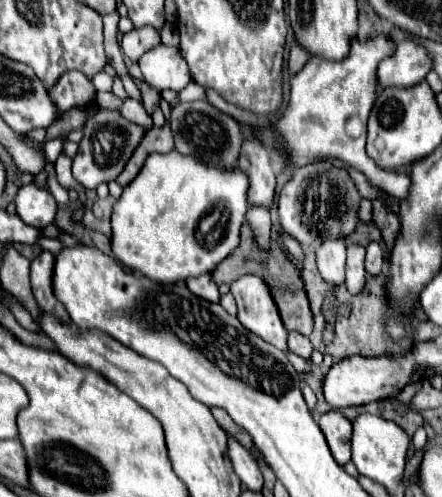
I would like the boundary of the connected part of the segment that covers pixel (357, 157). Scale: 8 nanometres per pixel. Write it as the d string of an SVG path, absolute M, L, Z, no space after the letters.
M378 36L366 42L358 38L352 40L350 54L340 60L324 60L312 56L306 66L290 78L290 102L286 110L270 124L262 128L266 138L282 144L286 156L286 168L294 170L308 162L322 158L340 158L364 176L368 182L382 190L384 194L402 200L408 194L410 176L406 172L388 172L376 166L364 146L366 146L366 120L376 98L376 68L392 54L392 40L388 36Z

